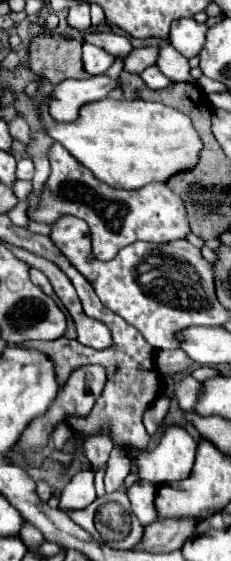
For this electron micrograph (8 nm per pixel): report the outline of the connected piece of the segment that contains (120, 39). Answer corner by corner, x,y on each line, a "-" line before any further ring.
89,33
89,35
85,35
85,41
105,49
107,53
111,53
115,57
127,57
133,51
131,41
127,37
115,35
115,33

